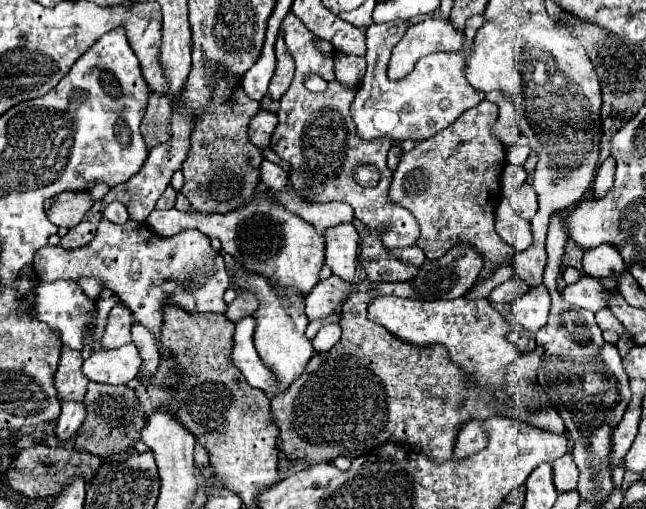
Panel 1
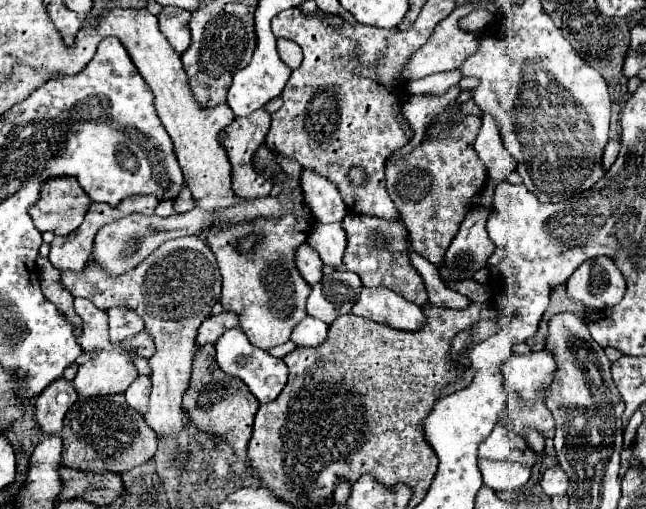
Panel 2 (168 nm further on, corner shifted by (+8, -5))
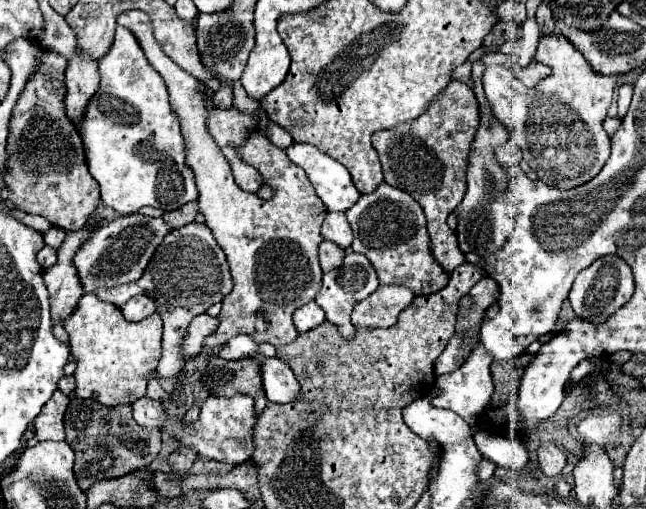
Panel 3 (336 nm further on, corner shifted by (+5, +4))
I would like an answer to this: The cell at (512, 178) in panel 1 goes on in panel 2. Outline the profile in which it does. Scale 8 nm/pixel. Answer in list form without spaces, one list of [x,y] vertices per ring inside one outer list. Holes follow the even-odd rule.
[[[484,112],[482,122],[484,124],[482,124],[482,128],[480,128],[478,136],[476,136],[474,150],[478,152],[480,160],[486,164],[490,180],[496,186],[500,186],[502,182],[506,182],[506,178],[510,176],[510,172],[516,170],[516,160],[504,148],[500,126],[494,120],[494,116],[488,114],[488,112]]]

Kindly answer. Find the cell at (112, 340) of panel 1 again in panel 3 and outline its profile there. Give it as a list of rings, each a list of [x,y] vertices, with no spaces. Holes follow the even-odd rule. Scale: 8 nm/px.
[[[137,295],[137,297],[129,299],[129,301],[121,307],[121,311],[123,311],[125,319],[129,319],[129,321],[141,321],[141,319],[153,315],[153,313],[157,311],[157,307],[155,307],[155,301],[153,301],[151,297],[147,297],[147,295]]]

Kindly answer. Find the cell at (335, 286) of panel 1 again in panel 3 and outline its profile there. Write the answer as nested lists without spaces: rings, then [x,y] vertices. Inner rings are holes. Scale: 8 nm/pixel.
[[[351,253],[351,255],[345,257],[345,261],[343,261],[341,267],[337,267],[337,269],[333,269],[333,271],[329,271],[329,273],[323,275],[323,285],[321,285],[315,301],[325,311],[327,321],[331,321],[333,325],[339,327],[341,337],[345,337],[345,341],[351,341],[353,335],[355,335],[355,331],[353,331],[355,327],[349,321],[349,315],[351,315],[353,307],[359,301],[367,299],[371,293],[375,293],[377,287],[379,287],[379,279],[377,279],[377,273],[373,269],[371,261],[365,255],[361,255],[361,253]]]

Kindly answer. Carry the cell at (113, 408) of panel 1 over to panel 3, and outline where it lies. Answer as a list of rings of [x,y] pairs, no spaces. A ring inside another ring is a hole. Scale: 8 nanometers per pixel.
[[[71,397],[65,411],[65,435],[65,441],[75,451],[75,479],[83,491],[101,479],[123,477],[149,467],[161,449],[161,431],[139,427],[133,419],[131,405],[105,409],[97,401],[83,403],[77,397]]]

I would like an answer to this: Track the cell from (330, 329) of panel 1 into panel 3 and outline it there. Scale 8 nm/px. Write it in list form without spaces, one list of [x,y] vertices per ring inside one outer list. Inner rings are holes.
[[[309,301],[307,305],[299,307],[295,313],[293,313],[293,323],[295,323],[295,329],[299,333],[305,333],[305,331],[311,331],[315,329],[317,325],[321,325],[325,321],[325,311],[315,303],[315,301]]]

